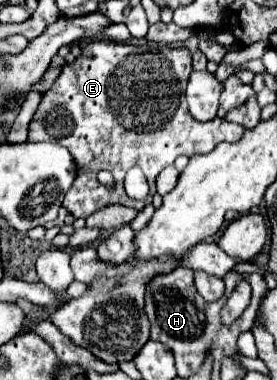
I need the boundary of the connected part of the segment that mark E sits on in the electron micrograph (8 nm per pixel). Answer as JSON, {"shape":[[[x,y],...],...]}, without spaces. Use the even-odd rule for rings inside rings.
{"shape":[[[92,41],[84,47],[84,53],[80,53],[74,63],[64,65],[62,77],[50,87],[50,93],[42,97],[38,111],[34,115],[34,121],[30,123],[28,141],[50,141],[64,145],[76,165],[78,165],[78,177],[64,197],[64,207],[68,213],[78,219],[90,217],[94,211],[108,207],[108,205],[124,205],[134,209],[144,209],[148,203],[152,203],[152,197],[156,193],[156,177],[158,173],[172,165],[176,157],[186,155],[192,157],[196,153],[210,153],[218,143],[228,141],[234,143],[242,137],[246,129],[238,123],[228,123],[220,117],[208,123],[194,121],[188,113],[186,105],[186,83],[192,73],[192,53],[186,47],[136,47],[126,43],[114,43],[114,41]],[[138,165],[148,179],[150,193],[144,201],[130,199],[124,191],[124,177],[126,171]],[[98,171],[112,171],[114,175],[114,187],[106,187],[98,181]]]}

